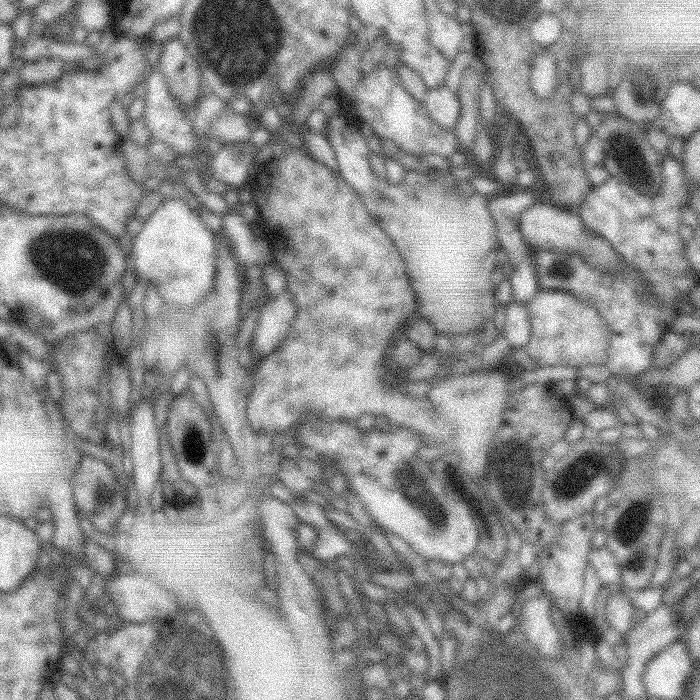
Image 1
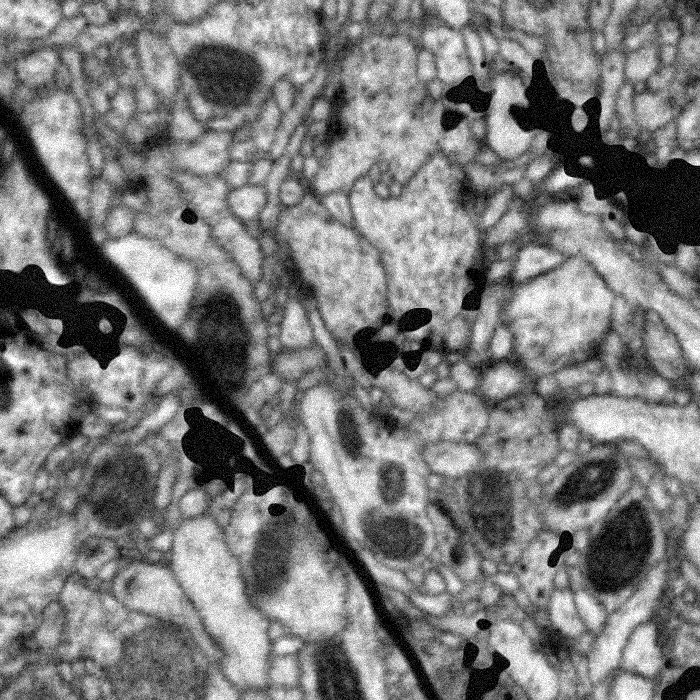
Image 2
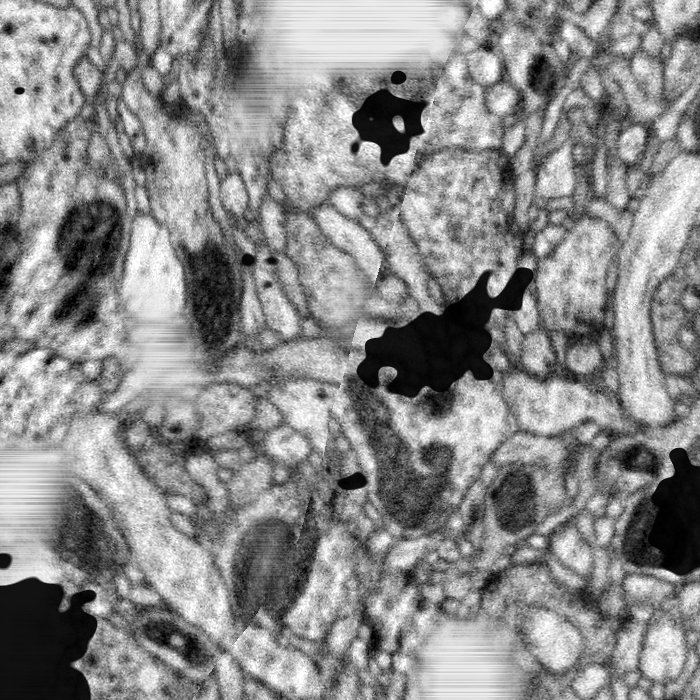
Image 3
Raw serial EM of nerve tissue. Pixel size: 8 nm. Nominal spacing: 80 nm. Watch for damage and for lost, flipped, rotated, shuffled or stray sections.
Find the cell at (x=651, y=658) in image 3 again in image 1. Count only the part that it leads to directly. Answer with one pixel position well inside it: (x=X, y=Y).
(x=666, y=676)

